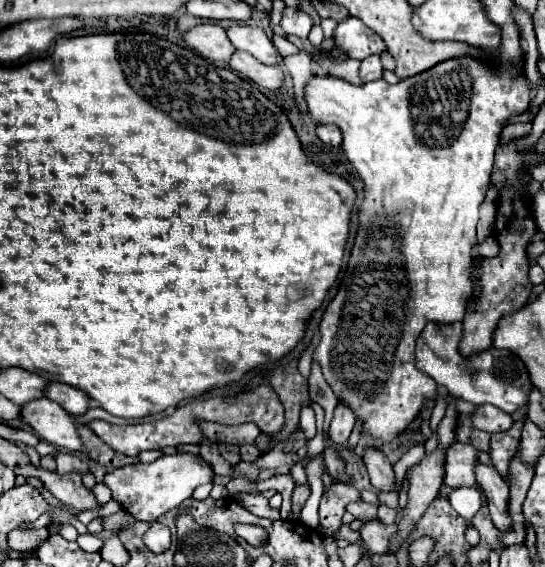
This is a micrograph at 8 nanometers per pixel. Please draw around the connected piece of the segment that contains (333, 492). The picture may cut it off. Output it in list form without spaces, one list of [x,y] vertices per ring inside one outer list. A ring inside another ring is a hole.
[[[333,482],[331,490],[321,498],[321,506],[319,506],[319,522],[327,530],[327,534],[339,528],[341,512],[351,502],[361,502],[361,494],[351,484]]]

